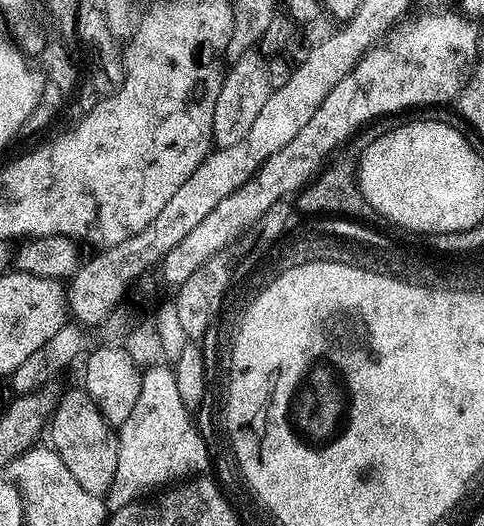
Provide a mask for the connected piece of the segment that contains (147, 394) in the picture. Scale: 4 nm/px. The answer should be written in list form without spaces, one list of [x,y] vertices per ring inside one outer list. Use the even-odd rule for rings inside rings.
[[[172,366],[153,367],[142,374],[135,409],[131,409],[131,417],[127,417],[117,435],[119,465],[115,465],[115,481],[107,496],[110,508],[136,503],[154,489],[200,476],[204,472],[201,470],[208,465],[211,452],[198,428],[192,422],[189,424],[189,415],[190,408],[185,407],[183,397],[179,397],[179,385]]]

